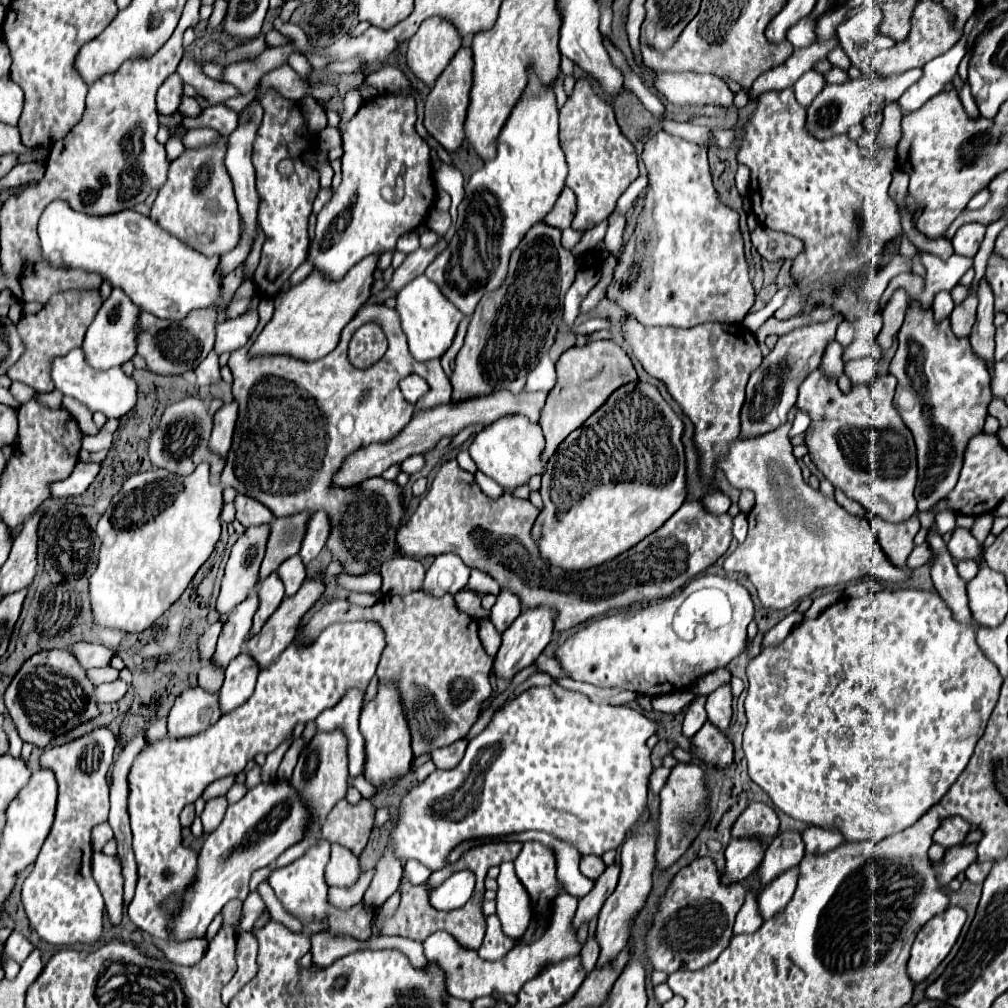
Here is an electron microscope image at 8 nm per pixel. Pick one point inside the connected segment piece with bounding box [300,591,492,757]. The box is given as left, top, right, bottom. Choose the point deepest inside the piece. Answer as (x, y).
(432, 651)

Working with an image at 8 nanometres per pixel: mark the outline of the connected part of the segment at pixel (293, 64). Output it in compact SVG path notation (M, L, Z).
M296 53L291 54L287 60L287 64L304 80L309 80L311 66L303 55L297 55Z

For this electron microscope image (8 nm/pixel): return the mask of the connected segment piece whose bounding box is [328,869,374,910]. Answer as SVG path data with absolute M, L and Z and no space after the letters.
M374 869L366 871L360 879L351 888L330 887L328 892L328 901L337 908L348 910L352 906L362 902L364 893L368 888L368 883L374 875Z

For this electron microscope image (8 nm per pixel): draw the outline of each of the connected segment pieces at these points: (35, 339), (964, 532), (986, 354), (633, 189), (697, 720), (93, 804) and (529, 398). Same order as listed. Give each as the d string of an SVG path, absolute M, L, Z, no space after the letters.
M68 291L68 293L58 293L50 303L42 307L36 315L22 315L18 321L18 333L24 339L24 353L22 357L8 369L8 377L12 381L26 383L34 387L38 393L50 393L54 391L52 379L50 379L50 359L62 357L68 351L76 349L82 345L84 335L92 319L96 317L98 309L102 307L102 297L100 291Z
M956 529L952 533L952 539L948 541L948 551L958 561L972 559L978 563L982 559L982 547L968 529Z
M980 281L978 287L978 319L972 327L972 335L970 335L970 345L972 351L984 359L986 363L994 365L994 295L992 289L988 287L986 281Z
M642 175L639 176L624 193L622 193L622 197L618 199L618 205L616 205L616 211L618 213L626 213L628 209L632 209L632 205L634 205L634 201L636 201L636 197L640 195L640 191L644 189L648 185L648 176L647 175Z
M696 697L690 705L688 705L688 711L684 715L684 725L682 725L682 735L684 737L694 737L700 727L706 723L706 711L704 711L704 703L706 703L706 697Z
M102 727L70 741L62 747L44 749L40 767L54 771L58 779L58 805L50 835L34 863L32 873L22 885L22 903L36 933L54 945L90 945L104 925L104 901L92 879L90 833L94 825L108 819L108 781L106 773L112 765L116 739L110 727Z
M496 391L488 397L476 397L466 403L458 403L458 405L446 403L446 405L434 407L430 411L418 411L418 413L414 413L414 419L408 423L408 427L404 431L400 431L394 439L390 439L386 443L366 445L366 447L358 449L356 453L348 455L344 459L344 465L334 475L332 485L334 487L354 487L370 477L380 477L388 467L402 463L404 459L408 459L412 455L426 455L430 449L434 449L438 445L438 441L442 437L452 437L456 433L460 433L464 427L474 425L474 423L494 423L506 415L526 415L532 423L538 423L538 415L542 411L544 399L546 399L546 393L522 391L518 395L512 395L510 391Z

